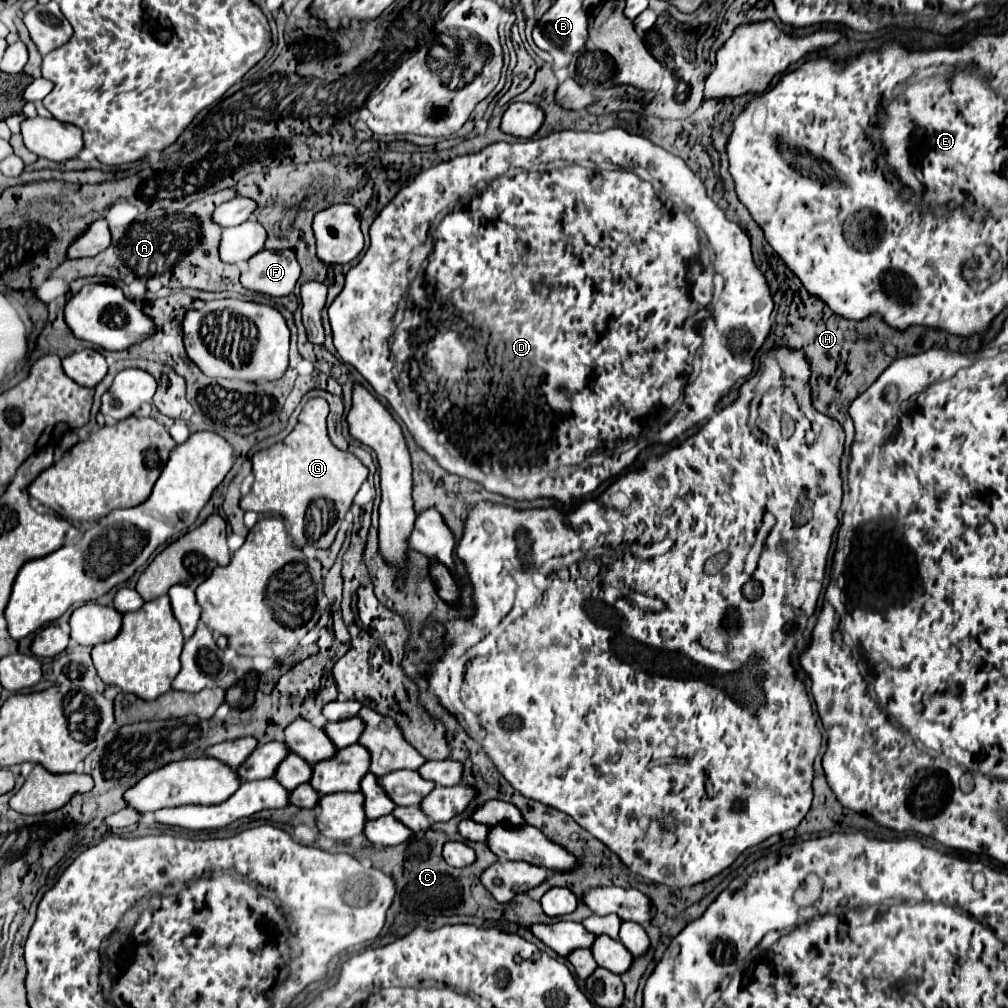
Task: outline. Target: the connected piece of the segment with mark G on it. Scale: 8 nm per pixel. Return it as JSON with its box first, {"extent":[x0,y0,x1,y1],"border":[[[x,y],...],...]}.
{"extent":[241,398,367,548],"border":[[[311,398],[303,406],[293,432],[283,442],[277,442],[275,446],[253,456],[255,484],[251,492],[241,498],[243,510],[279,514],[287,520],[289,536],[301,548],[305,544],[313,544],[315,548],[329,548],[333,544],[357,490],[367,480],[367,468],[361,460],[331,444],[325,424],[327,414],[327,400]]]}

